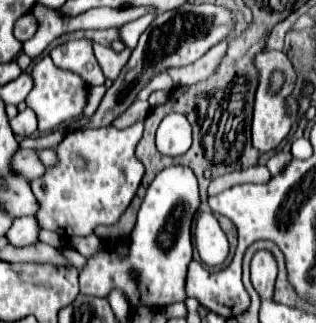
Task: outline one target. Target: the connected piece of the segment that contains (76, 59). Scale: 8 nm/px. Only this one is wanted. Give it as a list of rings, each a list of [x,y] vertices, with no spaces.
[[[86,38],[70,40],[66,44],[52,48],[50,58],[58,68],[76,72],[88,86],[102,86],[106,80],[94,58],[92,42]]]

